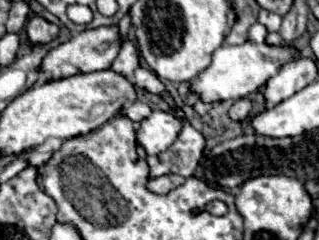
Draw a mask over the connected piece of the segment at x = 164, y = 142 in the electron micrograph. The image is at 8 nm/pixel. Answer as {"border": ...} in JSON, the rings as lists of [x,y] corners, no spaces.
{"border":[[[152,111],[136,131],[136,143],[144,147],[146,155],[166,151],[180,133],[180,121],[170,111]]]}

